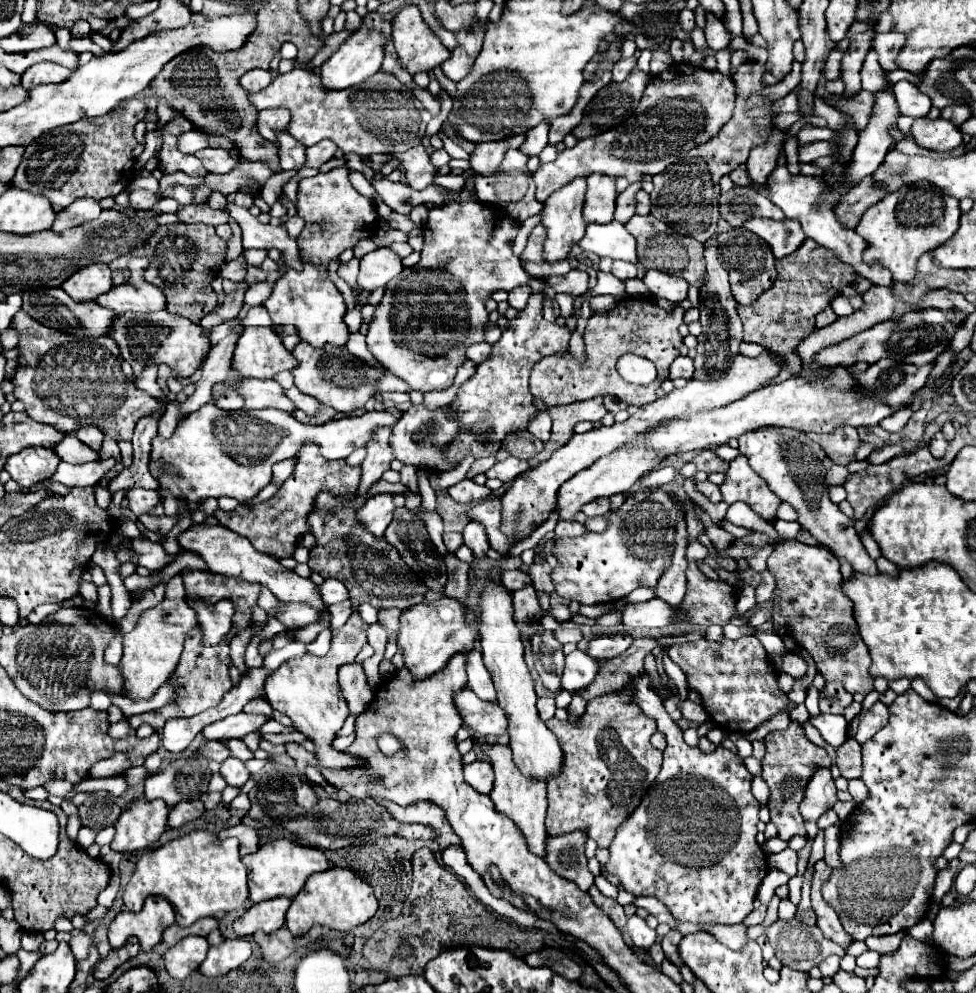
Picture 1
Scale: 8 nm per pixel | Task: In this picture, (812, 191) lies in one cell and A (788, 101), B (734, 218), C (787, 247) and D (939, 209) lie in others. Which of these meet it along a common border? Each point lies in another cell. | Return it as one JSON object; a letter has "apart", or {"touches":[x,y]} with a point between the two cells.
{"A":"apart","B":{"touches":[776,205]},"C":{"touches":[799,224]},"D":{"touches":[875,263]}}

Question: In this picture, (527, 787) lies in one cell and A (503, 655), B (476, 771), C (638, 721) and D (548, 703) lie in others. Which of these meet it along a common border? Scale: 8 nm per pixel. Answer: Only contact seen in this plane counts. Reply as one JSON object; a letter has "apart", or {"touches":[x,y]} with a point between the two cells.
{"A":{"touches":[519,768]},"B":{"touches":[493,776]},"C":{"touches":[546,807]},"D":"apart"}

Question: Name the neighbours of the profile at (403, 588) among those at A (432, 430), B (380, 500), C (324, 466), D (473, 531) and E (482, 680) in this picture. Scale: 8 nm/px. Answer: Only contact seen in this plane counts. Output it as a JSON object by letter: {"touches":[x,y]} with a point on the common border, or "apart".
{"A":{"touches":[390,444]},"B":{"touches":[363,524]},"C":{"touches":[332,493]},"D":"apart","E":"apart"}

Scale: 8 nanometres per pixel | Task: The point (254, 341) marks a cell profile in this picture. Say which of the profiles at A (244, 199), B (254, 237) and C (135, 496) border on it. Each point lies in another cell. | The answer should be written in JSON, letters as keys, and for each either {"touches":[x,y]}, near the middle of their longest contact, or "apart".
{"A":"apart","B":"apart","C":"apart"}

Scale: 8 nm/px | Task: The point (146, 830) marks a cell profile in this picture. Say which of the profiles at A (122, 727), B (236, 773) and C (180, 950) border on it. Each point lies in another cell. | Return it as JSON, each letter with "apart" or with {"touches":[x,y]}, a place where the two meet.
{"A":"apart","B":"apart","C":"apart"}

